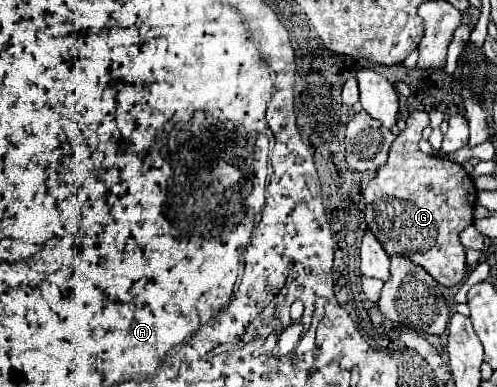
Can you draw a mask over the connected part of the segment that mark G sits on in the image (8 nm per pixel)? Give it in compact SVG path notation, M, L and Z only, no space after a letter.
M416 111L406 118L406 128L400 132L390 148L388 162L376 172L376 178L372 178L364 190L364 202L366 202L366 224L374 232L374 236L380 240L388 256L406 256L414 264L426 268L434 280L442 286L456 286L466 276L466 248L460 244L458 234L472 226L472 210L476 204L476 190L472 184L472 178L466 174L462 166L456 162L426 156L418 150L418 140L422 138L422 130L429 124L429 115L425 111Z

